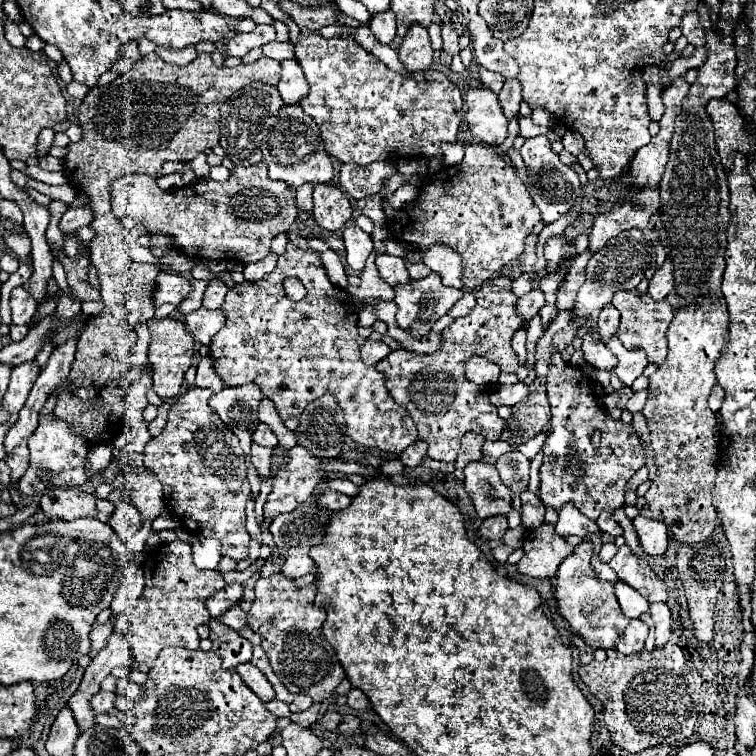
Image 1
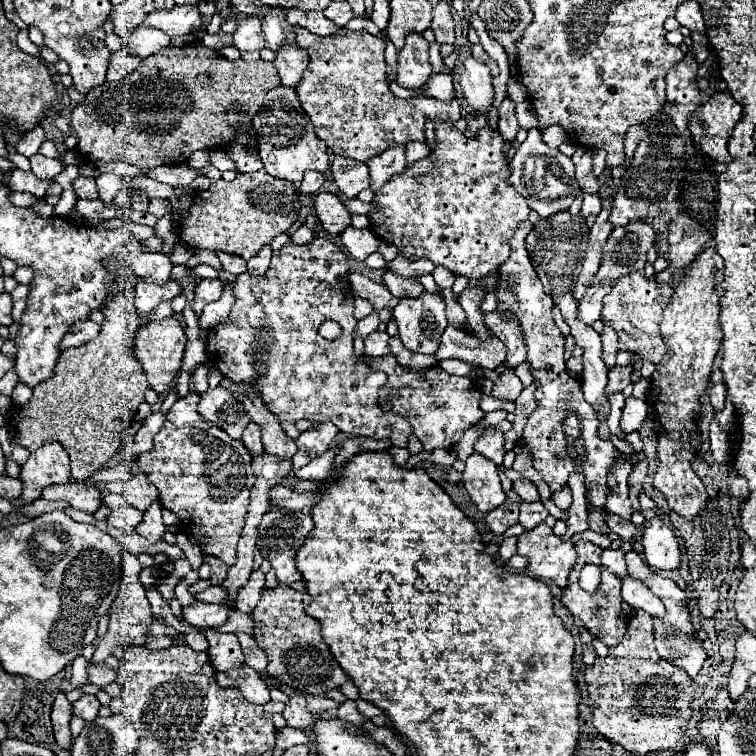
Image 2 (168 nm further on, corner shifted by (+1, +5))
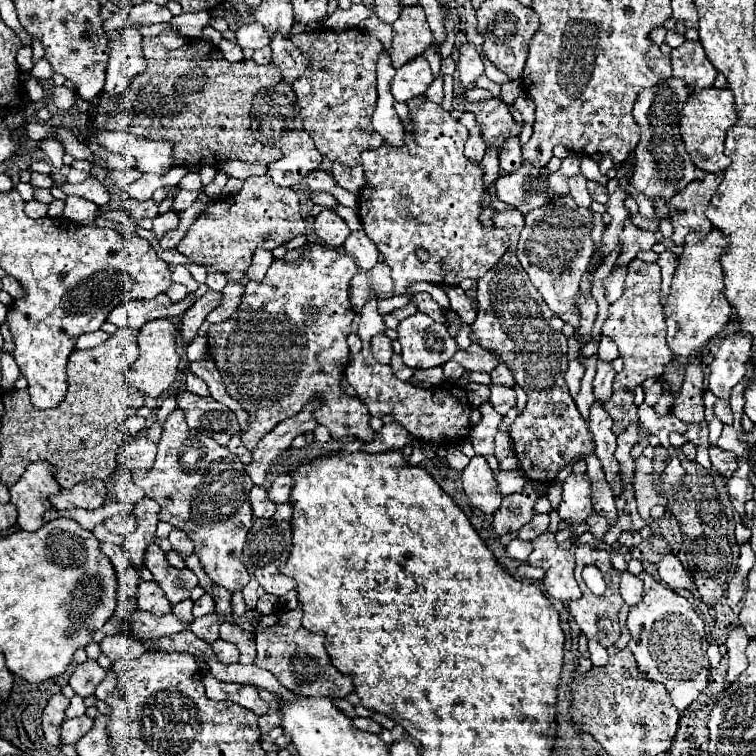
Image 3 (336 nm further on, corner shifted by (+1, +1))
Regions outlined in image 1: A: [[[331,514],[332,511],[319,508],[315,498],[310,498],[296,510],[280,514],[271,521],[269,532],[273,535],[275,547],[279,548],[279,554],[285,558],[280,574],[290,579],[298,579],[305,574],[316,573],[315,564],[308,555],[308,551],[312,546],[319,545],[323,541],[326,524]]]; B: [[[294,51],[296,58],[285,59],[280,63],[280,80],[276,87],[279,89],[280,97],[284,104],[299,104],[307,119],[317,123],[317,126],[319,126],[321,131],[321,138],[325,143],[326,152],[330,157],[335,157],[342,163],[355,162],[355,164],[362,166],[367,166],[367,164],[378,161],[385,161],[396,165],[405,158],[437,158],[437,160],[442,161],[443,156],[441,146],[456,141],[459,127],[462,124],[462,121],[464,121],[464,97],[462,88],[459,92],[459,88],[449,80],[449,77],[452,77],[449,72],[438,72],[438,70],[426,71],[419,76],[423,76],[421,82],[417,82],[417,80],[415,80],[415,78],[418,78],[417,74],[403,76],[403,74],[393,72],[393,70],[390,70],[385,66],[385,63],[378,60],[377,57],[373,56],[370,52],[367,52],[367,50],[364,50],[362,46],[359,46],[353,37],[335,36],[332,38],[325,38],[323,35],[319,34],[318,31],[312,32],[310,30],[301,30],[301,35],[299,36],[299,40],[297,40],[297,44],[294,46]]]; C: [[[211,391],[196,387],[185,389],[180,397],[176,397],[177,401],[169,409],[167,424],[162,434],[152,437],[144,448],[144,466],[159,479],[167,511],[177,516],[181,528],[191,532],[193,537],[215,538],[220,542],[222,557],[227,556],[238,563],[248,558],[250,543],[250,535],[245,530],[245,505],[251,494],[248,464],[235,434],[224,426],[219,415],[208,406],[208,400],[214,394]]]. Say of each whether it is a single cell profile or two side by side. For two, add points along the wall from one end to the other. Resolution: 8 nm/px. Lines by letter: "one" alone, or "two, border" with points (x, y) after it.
A: one
B: two, border (296, 58), (308, 85), (307, 93), (298, 103)
C: one

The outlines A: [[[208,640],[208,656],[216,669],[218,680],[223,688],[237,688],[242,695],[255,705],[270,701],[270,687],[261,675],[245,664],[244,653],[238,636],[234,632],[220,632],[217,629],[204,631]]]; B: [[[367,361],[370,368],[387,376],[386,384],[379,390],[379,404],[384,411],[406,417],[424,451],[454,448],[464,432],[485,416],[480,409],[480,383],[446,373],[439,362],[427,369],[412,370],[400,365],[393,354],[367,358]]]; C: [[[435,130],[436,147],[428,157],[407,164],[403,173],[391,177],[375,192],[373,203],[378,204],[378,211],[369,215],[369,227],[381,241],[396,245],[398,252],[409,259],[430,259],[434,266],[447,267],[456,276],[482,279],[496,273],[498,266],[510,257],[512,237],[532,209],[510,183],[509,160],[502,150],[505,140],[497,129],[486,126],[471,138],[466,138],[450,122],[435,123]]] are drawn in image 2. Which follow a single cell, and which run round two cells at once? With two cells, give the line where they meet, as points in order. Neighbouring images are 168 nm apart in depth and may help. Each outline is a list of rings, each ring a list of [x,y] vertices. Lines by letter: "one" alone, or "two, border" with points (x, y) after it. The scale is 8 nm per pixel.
A: two, border (244, 664), (230, 668), (217, 672)
B: one
C: one

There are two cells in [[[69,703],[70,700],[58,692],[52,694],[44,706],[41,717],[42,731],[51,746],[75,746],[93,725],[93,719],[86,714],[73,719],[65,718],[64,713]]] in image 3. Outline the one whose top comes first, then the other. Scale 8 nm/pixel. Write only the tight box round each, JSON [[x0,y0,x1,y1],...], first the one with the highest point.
[[41,694,70,747],[60,714,93,747]]

